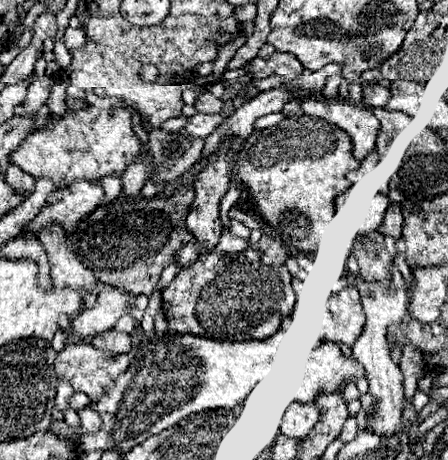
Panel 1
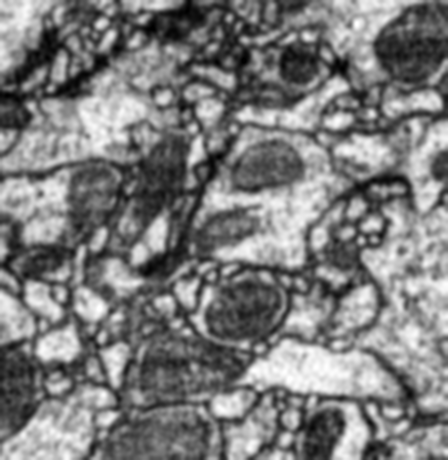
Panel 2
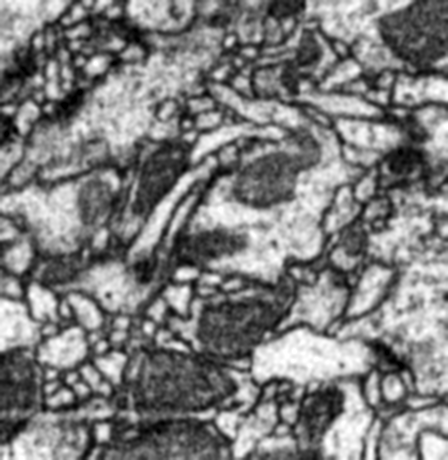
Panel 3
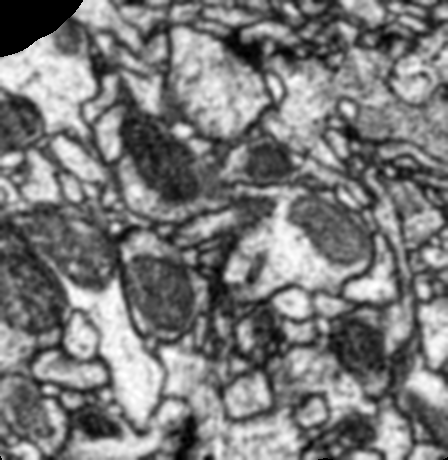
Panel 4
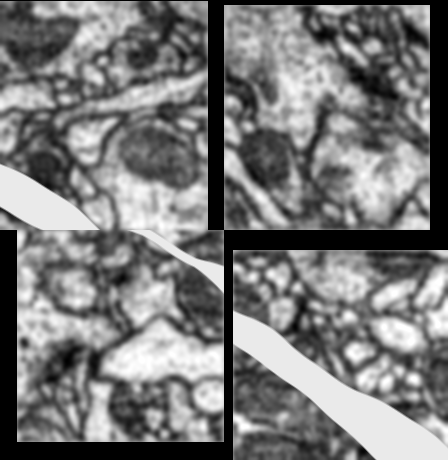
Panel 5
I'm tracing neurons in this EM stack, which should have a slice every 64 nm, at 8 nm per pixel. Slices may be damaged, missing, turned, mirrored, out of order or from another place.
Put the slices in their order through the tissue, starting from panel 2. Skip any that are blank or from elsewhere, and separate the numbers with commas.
2, 3, 5, 4, 1

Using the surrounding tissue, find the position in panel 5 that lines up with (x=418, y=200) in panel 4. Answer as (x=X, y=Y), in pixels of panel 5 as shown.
(x=146, y=55)

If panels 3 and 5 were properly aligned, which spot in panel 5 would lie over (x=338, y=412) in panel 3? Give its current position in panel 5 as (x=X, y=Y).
(x=111, y=421)

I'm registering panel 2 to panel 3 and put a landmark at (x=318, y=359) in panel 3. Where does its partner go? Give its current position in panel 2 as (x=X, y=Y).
(x=318, y=369)

